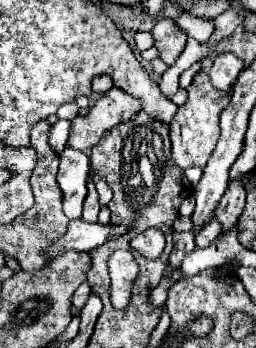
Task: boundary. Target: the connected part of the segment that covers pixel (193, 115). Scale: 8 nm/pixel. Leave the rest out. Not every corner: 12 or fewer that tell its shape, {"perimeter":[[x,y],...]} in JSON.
{"perimeter":[[207,71],[193,75],[189,101],[169,125],[171,159],[207,165],[231,91]]}

